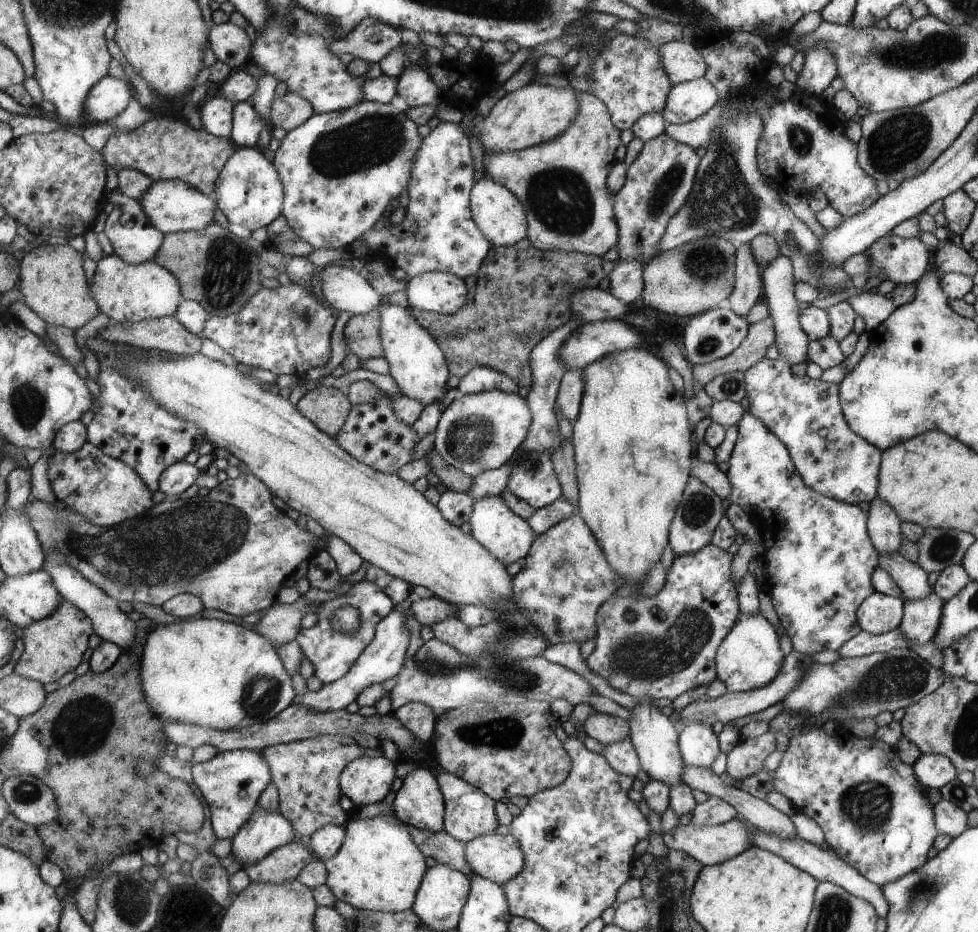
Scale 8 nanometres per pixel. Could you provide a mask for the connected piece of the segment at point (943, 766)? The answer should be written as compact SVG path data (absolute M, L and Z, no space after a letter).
M923 753L913 764L914 774L923 787L941 789L947 782L957 778L957 770L946 756Z

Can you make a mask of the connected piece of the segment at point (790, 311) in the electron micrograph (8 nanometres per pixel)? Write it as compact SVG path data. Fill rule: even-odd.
M779 255L774 258L770 264L765 265L760 271L762 280L762 294L766 299L770 310L770 317L774 324L774 341L772 344L778 350L778 356L785 359L787 363L797 364L798 362L807 362L807 345L809 339L807 335L801 330L797 308L797 300L793 295L793 286L795 280L792 277L792 264L787 257Z

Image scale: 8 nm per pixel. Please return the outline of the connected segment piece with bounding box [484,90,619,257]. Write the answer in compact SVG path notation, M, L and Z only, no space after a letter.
M575 92L578 95L578 110L574 121L558 137L516 151L485 154L485 176L506 186L519 197L519 202L525 207L529 227L526 237L535 248L599 257L618 241L613 195L605 182L613 165L613 152L619 146L619 129L611 122L604 102L589 92Z

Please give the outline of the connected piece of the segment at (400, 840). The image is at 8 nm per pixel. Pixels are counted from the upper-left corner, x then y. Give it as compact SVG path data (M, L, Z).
M392 814L368 819L357 819L352 816L345 827L347 834L342 849L333 858L323 859L328 870L326 883L333 889L335 896L350 904L355 911L398 913L413 909L423 879L430 868L425 862L426 854L416 845L408 826Z

